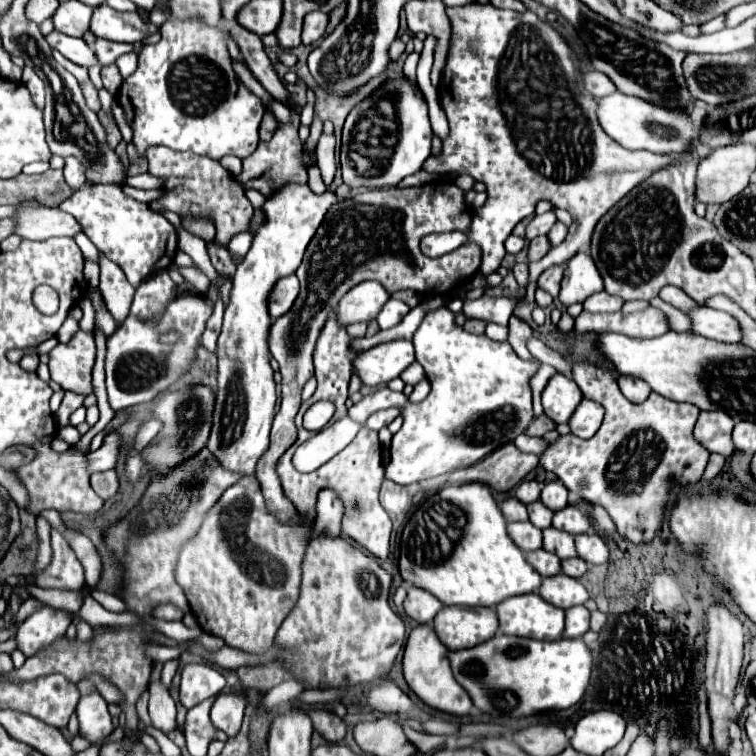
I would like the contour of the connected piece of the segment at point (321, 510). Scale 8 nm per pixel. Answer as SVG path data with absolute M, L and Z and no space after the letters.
M331 489L321 491L319 499L317 499L317 523L315 523L313 535L321 533L321 531L329 531L331 535L341 533L343 511L345 511L343 501L335 491L331 491Z

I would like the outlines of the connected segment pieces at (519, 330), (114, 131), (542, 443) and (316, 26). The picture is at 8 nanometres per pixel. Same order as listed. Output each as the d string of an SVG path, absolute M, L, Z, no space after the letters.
M511 315L511 319L509 319L509 345L515 349L515 353L519 355L519 357L525 357L525 359L533 359L531 357L531 353L527 351L527 339L531 337L531 327L525 323L525 321L521 321L519 317L515 317L515 315Z
M99 111L97 115L99 115L101 123L107 125L105 129L107 129L107 141L109 141L109 145L111 145L111 147L117 147L117 143L121 141L121 133L119 133L119 127L117 127L115 119L111 119L105 111Z
M519 435L515 439L515 447L519 451L525 451L525 453L535 453L535 455L543 455L543 451L547 449L547 441L541 439L541 437L529 437L529 435Z
M307 13L303 23L303 45L317 43L325 33L327 23L329 23L327 13Z

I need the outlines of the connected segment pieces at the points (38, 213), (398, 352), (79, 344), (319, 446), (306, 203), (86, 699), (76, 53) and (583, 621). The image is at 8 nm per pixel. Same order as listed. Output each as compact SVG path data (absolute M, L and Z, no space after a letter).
M21 209L15 217L17 221L17 235L23 239L45 241L51 237L75 237L81 231L81 225L75 217L59 211L59 209Z
M389 341L353 357L353 369L363 385L379 387L399 377L415 361L411 341Z
M77 331L67 345L59 343L49 355L49 371L55 383L59 383L65 391L79 395L95 393L91 383L91 371L95 365L95 341L91 333Z
M349 417L339 419L333 425L323 427L319 433L315 433L309 441L301 443L293 455L293 465L301 473L311 473L325 465L329 459L333 459L361 429L359 423L351 421Z
M285 185L273 193L265 205L265 221L255 233L255 241L243 263L233 275L229 305L223 317L223 329L217 339L219 375L215 391L215 409L207 445L223 467L243 475L255 473L259 457L269 445L269 431L275 417L275 381L269 353L269 293L281 277L293 275L303 261L303 253L321 225L327 209L337 203L335 193L315 195L307 185Z
M99 693L83 695L77 705L79 717L79 731L91 741L103 741L113 733L113 721L107 711L107 703Z
M51 31L49 35L45 35L47 43L59 51L63 57L67 57L69 61L73 63L79 63L83 67L91 67L91 65L97 65L95 61L95 53L93 49L83 41L83 39L77 39L77 37L69 37L69 35L63 35L59 31Z
M583 605L567 609L563 637L581 637L585 631L589 631L589 611Z

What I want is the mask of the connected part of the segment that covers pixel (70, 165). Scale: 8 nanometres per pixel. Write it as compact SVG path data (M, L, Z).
M75 157L65 159L63 173L65 173L65 181L67 181L67 185L71 189L81 189L85 185L85 181L87 181L85 179L85 169L83 169L83 165L79 161L75 161Z

